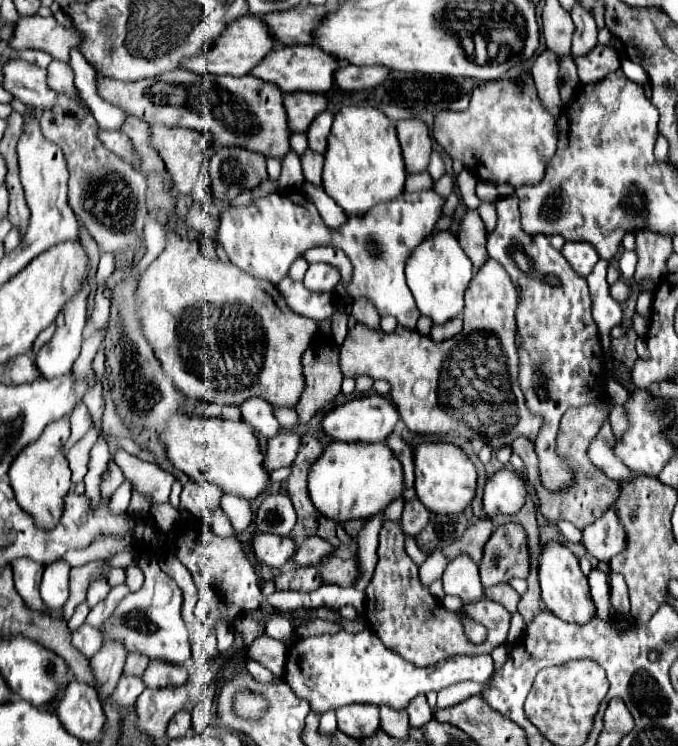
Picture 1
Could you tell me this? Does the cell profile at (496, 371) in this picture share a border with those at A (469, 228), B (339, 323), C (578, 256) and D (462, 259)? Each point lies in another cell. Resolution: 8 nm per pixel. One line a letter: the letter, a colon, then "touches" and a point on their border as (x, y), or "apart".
A: touches (481, 265)
B: touches (345, 338)
C: apart
D: touches (464, 294)

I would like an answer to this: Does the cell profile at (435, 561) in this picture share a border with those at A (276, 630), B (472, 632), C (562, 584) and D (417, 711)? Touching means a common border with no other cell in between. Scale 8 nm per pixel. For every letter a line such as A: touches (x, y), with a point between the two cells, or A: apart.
A: apart
B: apart
C: apart
D: apart

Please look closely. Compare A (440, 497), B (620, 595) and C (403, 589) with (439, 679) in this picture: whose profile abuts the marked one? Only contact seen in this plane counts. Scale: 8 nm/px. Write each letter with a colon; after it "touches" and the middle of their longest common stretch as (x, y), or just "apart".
A: apart
B: apart
C: touches (411, 662)

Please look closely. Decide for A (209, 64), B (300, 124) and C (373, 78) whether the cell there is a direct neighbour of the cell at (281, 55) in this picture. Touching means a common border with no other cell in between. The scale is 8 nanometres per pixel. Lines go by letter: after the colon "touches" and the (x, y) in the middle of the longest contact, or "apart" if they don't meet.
A: touches (263, 57)
B: touches (306, 90)
C: touches (334, 73)

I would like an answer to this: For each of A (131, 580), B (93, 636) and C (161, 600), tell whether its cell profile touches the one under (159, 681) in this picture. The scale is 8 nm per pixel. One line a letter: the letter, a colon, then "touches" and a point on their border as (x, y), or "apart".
A: apart
B: apart
C: touches (167, 662)

